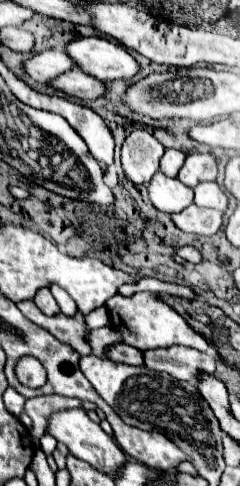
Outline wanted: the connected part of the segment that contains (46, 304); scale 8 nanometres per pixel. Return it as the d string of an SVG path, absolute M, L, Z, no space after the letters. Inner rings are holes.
M40 288L40 290L36 292L36 296L34 296L34 302L36 302L36 306L38 306L44 314L48 314L48 316L60 312L60 308L58 308L58 304L56 304L56 300L54 300L54 296L50 294L48 288Z

